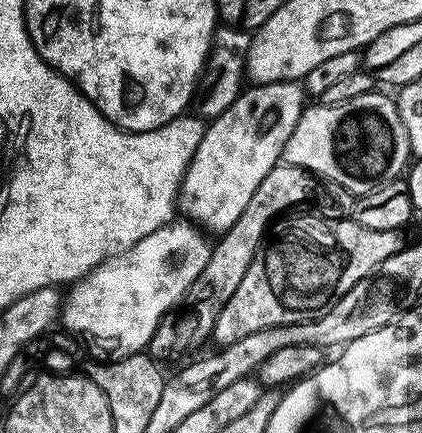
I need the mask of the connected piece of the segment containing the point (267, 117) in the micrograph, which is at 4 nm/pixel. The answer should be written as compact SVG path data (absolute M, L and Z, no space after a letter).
M300 81L296 82L263 82L250 85L227 112L212 119L212 126L217 129L217 178L185 178L181 182L179 195L179 210L186 219L194 223L215 226L218 230L228 229L235 224L239 216L247 207L247 200L255 196L255 188L263 184L263 176L271 172L271 168L282 161L285 145L295 132L295 124L299 124L301 113L307 109L307 90Z

